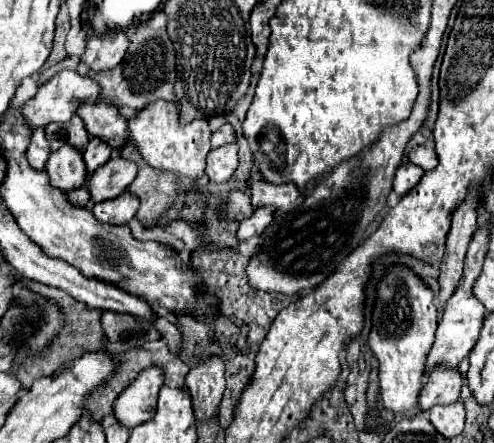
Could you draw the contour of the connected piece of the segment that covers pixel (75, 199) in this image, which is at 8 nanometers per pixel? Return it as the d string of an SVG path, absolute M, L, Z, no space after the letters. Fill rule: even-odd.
M82 185L82 187L78 187L78 189L72 189L72 191L68 191L68 195L66 195L68 199L72 199L72 203L76 203L76 205L86 205L88 203L88 189Z

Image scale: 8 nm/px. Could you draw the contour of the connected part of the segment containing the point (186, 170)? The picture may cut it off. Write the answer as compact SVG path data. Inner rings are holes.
M156 101L144 107L136 119L128 123L132 141L144 161L158 171L172 171L178 177L198 183L206 175L206 155L210 151L210 127L206 119L194 119L188 125L178 123L178 107L170 101Z

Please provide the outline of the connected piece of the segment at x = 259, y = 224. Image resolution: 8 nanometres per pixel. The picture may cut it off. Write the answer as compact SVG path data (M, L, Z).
M272 207L254 209L250 217L240 221L240 227L238 227L238 233L236 233L238 241L248 241L250 237L260 235L272 221L274 221L274 209Z

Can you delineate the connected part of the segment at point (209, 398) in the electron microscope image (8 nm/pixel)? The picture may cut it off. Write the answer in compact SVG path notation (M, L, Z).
M212 359L212 363L200 363L186 375L186 387L190 391L198 421L218 417L218 407L226 387L224 363L220 363L220 359Z

